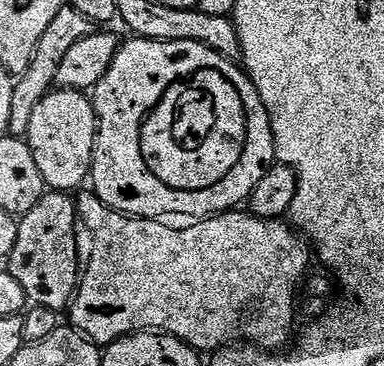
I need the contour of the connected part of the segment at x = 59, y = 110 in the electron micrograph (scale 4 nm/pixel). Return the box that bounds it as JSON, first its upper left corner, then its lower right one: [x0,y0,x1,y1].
[27,88,97,192]

